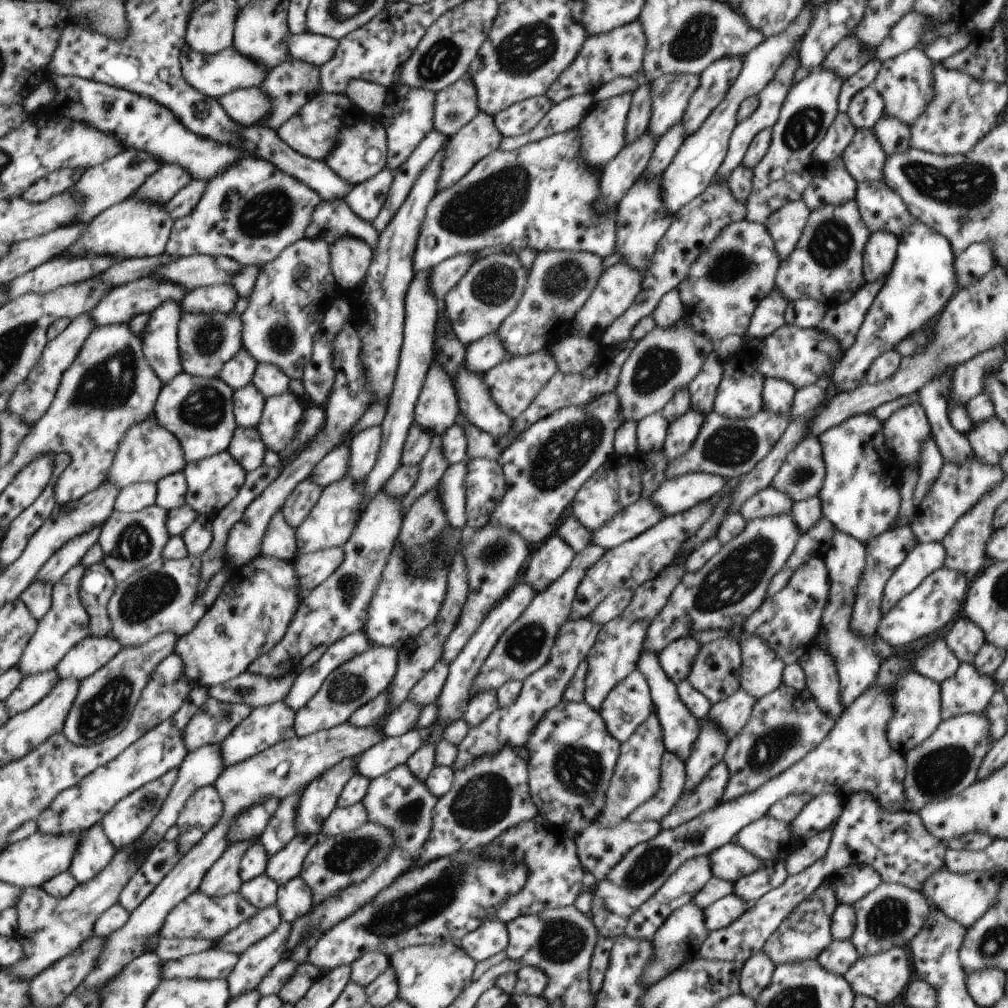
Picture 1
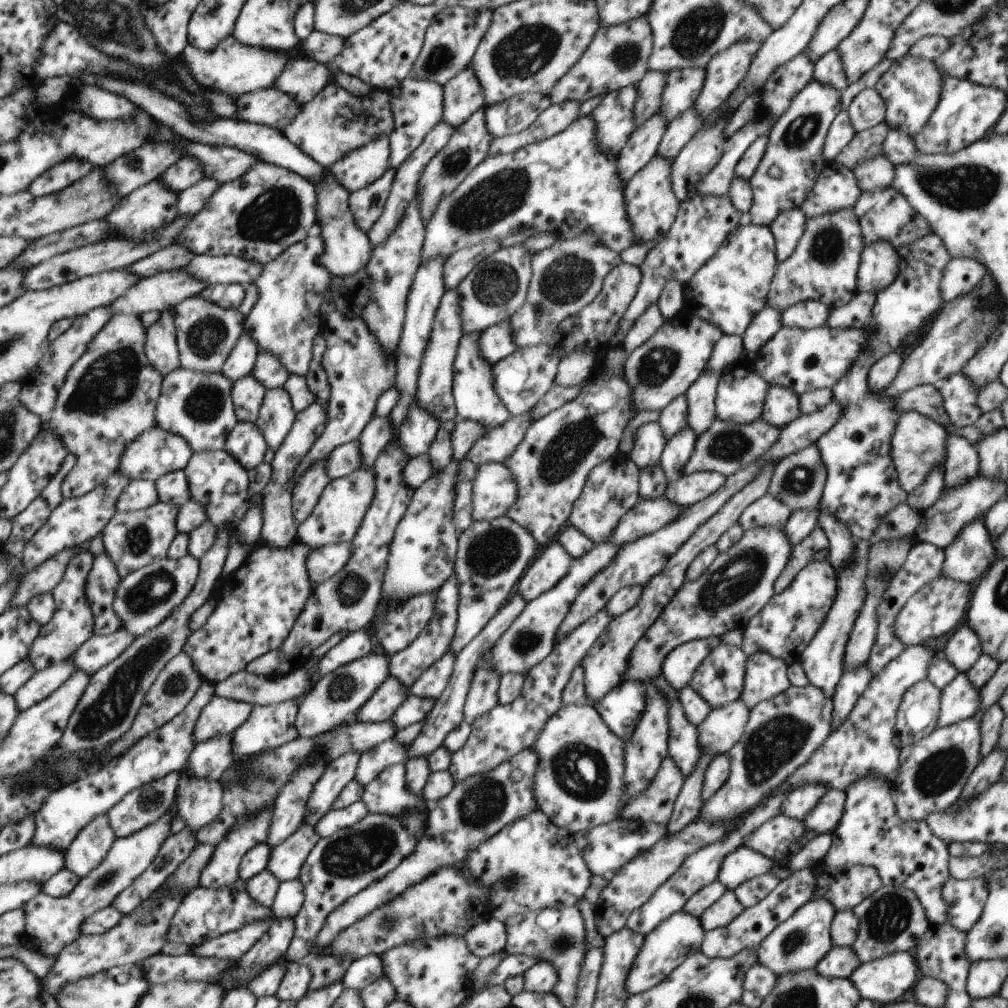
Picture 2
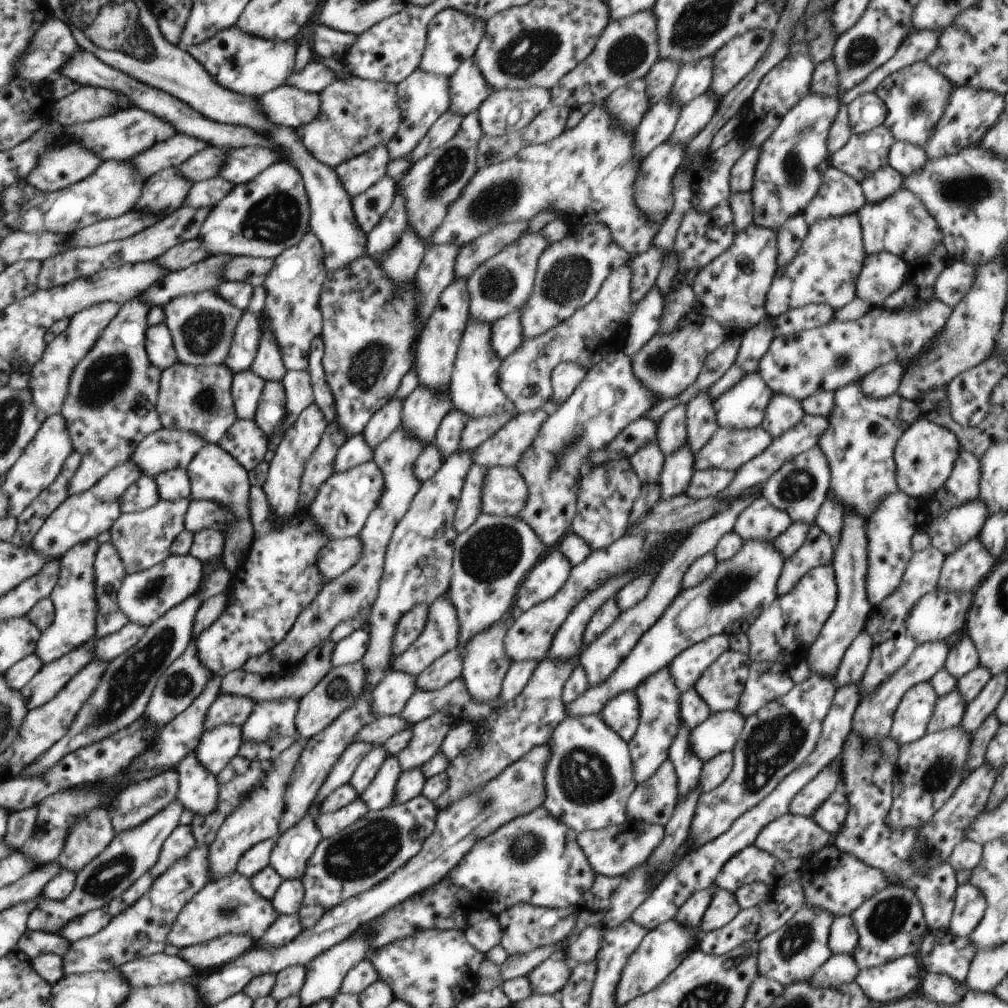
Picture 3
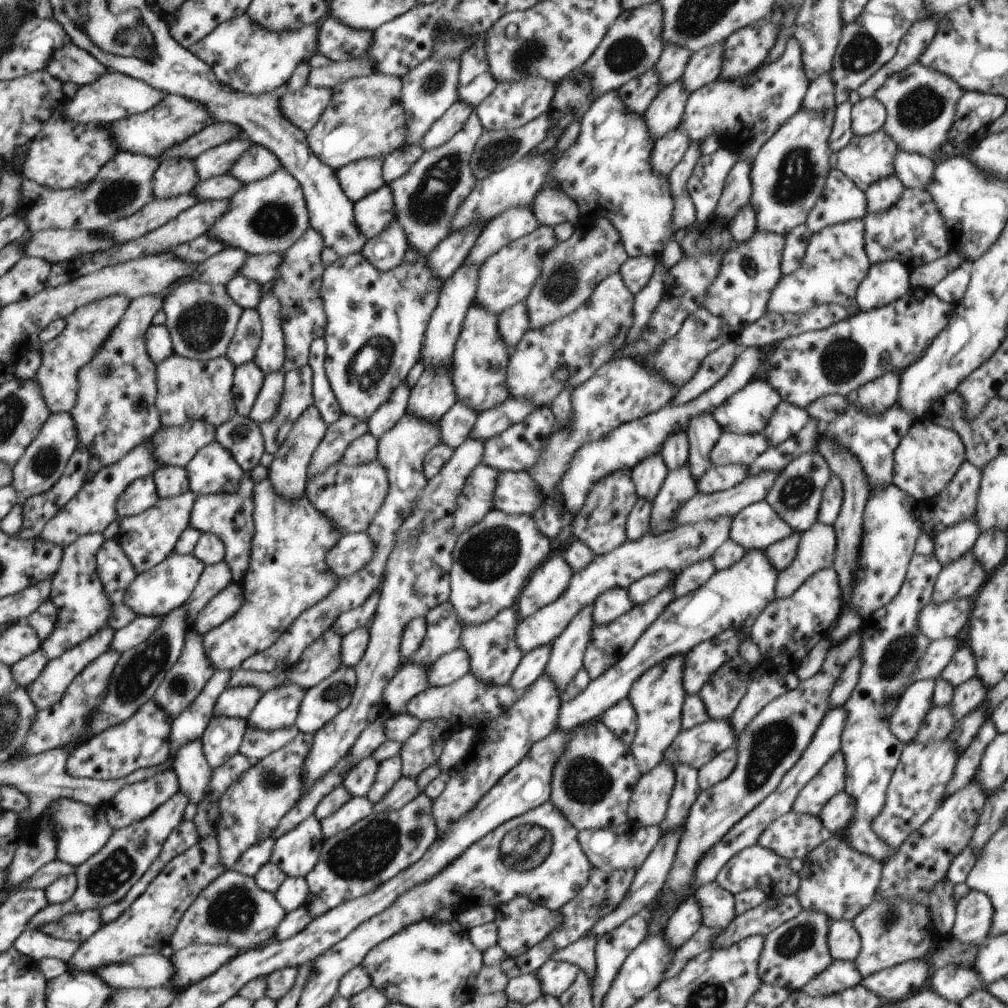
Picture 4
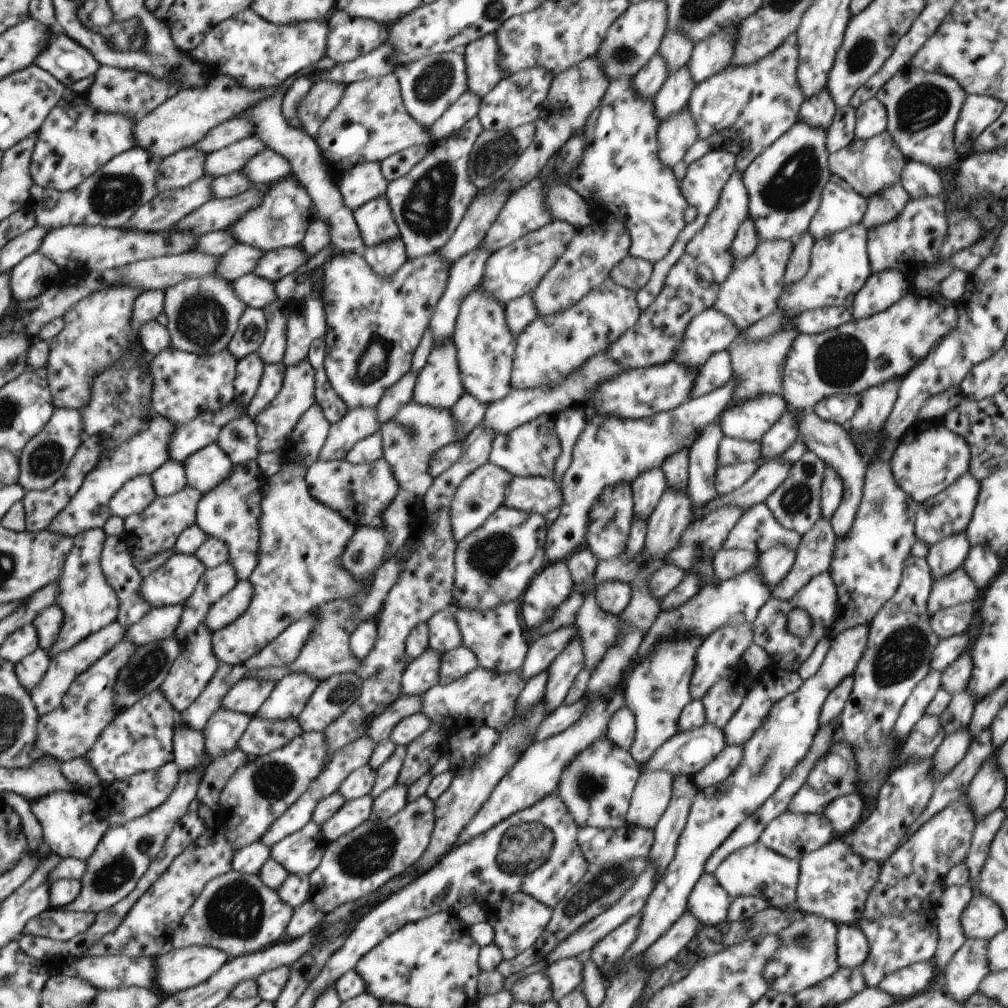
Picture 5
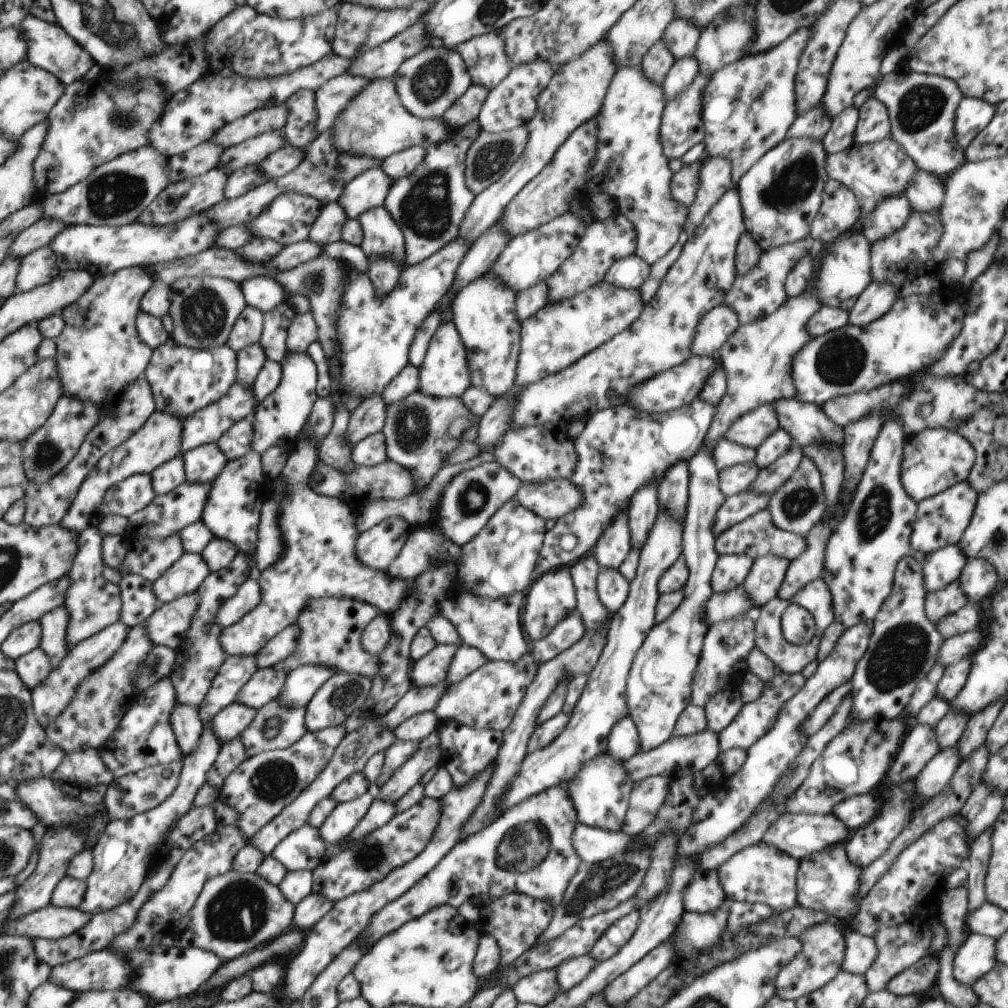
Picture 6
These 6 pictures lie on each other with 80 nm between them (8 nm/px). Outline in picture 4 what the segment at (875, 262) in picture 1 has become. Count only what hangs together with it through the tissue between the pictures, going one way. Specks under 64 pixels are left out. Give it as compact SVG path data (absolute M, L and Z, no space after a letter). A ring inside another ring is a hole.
M899 260L871 265L855 294L855 304L866 312L882 308L911 292L910 270Z

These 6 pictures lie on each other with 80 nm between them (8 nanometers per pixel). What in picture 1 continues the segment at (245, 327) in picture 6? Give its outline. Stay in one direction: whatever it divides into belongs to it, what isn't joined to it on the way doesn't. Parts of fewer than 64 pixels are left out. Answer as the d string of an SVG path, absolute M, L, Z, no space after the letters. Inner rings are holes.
M242 347L233 359L224 364L219 378L236 391L252 383L257 366L257 361Z

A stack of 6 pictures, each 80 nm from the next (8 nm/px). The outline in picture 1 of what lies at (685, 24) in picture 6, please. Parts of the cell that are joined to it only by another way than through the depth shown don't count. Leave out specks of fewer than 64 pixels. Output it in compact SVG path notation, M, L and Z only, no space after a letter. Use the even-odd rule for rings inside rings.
M644 80L632 93L633 96L627 118L626 144L624 144L624 148L626 148L628 144L632 144L634 140L638 142L638 138L648 132L652 107L650 84L650 81Z

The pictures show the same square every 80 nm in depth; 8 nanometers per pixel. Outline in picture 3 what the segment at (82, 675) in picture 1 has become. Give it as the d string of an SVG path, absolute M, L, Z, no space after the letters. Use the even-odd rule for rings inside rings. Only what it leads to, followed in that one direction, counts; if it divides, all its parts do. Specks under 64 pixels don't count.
M129 622L119 631L99 638L94 660L104 659L110 662L113 658L120 656L123 652L132 648L144 636L146 631L146 625Z

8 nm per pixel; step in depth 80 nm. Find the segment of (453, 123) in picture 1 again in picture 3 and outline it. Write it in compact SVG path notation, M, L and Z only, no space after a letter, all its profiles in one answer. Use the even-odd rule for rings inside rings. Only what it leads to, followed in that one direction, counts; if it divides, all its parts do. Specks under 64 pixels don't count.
M476 57L463 60L449 80L451 105L448 111L460 113L463 118L477 111L492 94L493 88L478 66Z

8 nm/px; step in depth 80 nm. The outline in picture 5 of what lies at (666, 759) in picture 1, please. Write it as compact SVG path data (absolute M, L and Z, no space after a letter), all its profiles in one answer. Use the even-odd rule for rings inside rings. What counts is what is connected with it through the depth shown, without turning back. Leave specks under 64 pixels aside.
M644 771L631 794L627 824L654 829L669 805L673 781L666 771Z

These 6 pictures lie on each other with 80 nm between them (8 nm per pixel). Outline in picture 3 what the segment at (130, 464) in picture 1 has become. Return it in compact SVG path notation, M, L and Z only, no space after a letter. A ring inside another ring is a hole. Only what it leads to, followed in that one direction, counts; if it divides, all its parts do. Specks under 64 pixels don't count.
M162 427L140 443L131 456L142 475L154 477L170 469L186 469L205 440L192 431Z

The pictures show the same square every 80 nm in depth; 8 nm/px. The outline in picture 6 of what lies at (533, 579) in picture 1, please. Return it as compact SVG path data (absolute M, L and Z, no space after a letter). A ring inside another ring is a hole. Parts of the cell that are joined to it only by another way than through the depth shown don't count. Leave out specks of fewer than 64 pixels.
M567 567L554 569L532 582L525 592L525 604L522 608L522 624L526 634L534 641L543 639L552 629L572 614L577 607L573 578Z

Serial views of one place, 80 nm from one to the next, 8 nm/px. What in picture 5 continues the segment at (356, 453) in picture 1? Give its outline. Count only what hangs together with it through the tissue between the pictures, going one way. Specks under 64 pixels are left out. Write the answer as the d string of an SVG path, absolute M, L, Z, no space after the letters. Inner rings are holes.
M410 370L396 384L384 391L377 404L377 415L381 424L391 419L407 402L412 400L416 381L417 374Z

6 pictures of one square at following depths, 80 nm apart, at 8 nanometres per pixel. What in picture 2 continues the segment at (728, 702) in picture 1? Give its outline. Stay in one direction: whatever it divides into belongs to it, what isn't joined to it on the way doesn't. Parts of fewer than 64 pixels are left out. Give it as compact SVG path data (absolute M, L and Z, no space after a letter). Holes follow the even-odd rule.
M742 698L719 708L711 708L704 723L697 727L700 749L706 754L728 753L744 734L750 711Z

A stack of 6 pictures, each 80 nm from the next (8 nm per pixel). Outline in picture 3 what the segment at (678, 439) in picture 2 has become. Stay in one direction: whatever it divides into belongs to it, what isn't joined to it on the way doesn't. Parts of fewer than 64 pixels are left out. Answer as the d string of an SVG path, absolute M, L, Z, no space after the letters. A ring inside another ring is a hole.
M688 444L677 453L665 456L663 471L659 478L660 501L667 501L685 494L695 471L693 456Z

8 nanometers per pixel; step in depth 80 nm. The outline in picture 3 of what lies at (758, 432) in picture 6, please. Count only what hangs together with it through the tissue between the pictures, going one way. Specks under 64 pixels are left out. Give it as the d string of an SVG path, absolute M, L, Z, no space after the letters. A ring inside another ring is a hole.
M758 373L745 376L738 384L714 401L720 427L753 429L763 423L773 390Z

